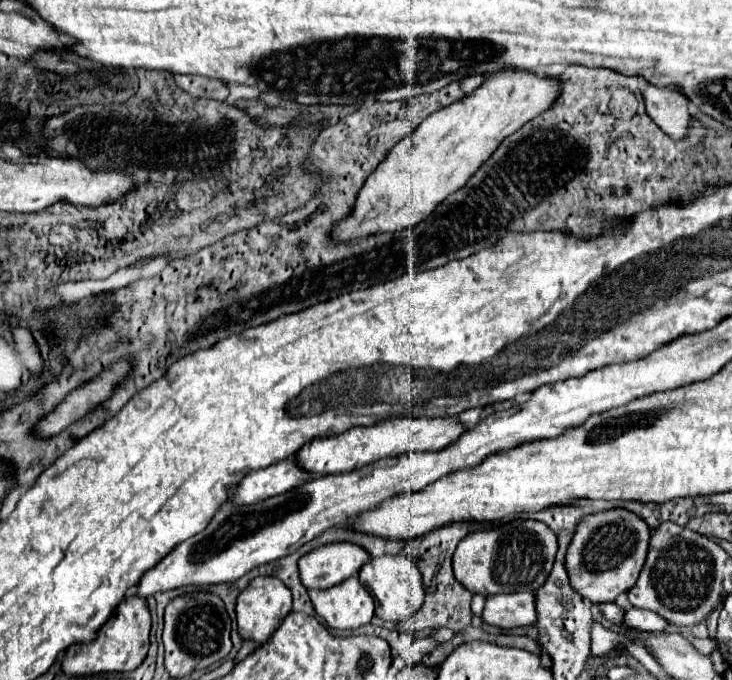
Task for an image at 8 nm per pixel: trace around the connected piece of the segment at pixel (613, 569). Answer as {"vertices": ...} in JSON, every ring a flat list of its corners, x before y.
{"vertices":[[622,507,584,515,576,525,576,533,566,551,566,571,570,585,592,603,616,601,620,593,626,593,634,587,646,561,650,535,652,531,646,521]]}

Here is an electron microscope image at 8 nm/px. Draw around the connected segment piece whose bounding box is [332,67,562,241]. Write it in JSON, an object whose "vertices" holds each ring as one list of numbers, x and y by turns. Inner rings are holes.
{"vertices":[[512,67,494,71,470,95,438,109,408,137,394,145,388,157,364,183,352,215,344,219,344,223,338,223,332,237,338,241,350,241,376,231,402,231,414,227,426,219,440,201,460,189,472,171,492,155,502,139,552,107,560,91,562,83,552,75,536,75]]}

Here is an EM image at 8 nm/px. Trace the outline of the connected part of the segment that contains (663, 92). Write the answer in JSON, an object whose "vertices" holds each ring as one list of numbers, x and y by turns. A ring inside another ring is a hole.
{"vertices":[[646,83,644,103,648,115,662,127,662,131,678,139,688,133,688,97,684,97,680,89,672,85,656,87]]}

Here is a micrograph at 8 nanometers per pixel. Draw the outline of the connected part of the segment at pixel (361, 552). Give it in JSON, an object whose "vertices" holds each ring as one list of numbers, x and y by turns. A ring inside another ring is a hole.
{"vertices":[[350,541,326,543,298,561,300,579,308,589,328,589,360,571,370,561,370,553]]}

